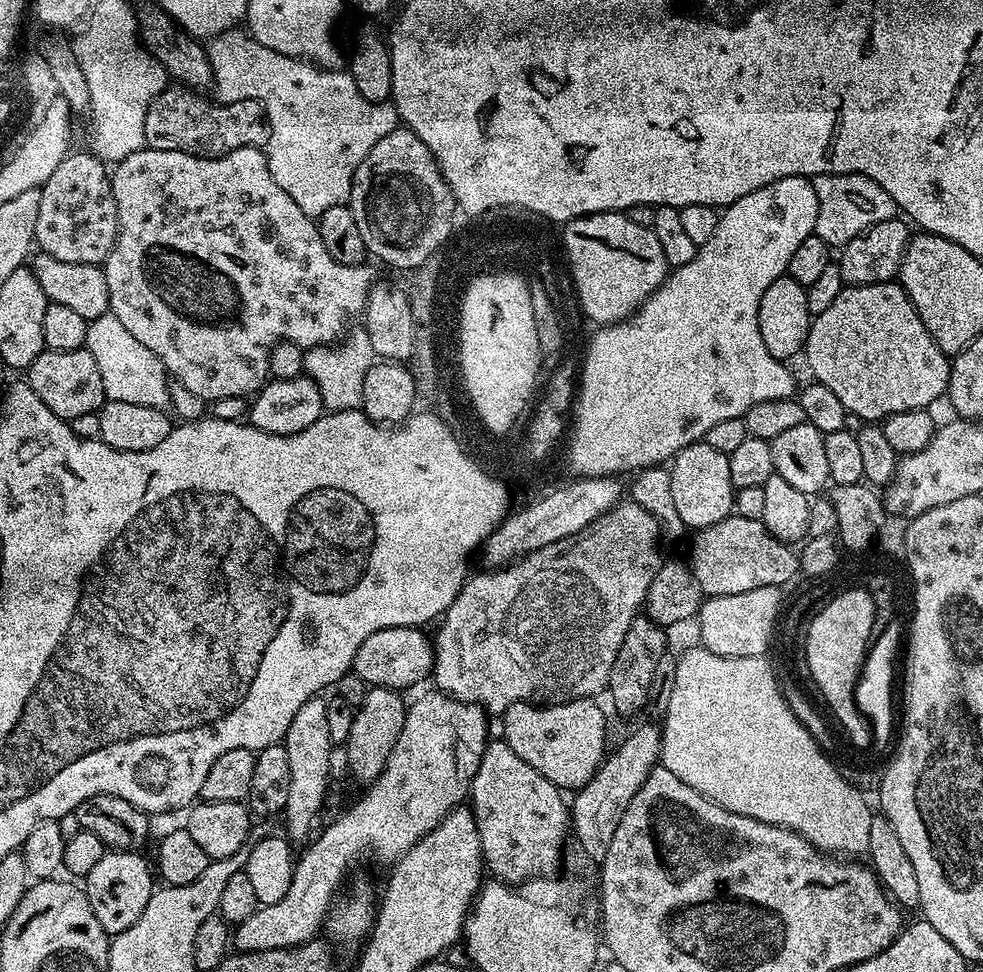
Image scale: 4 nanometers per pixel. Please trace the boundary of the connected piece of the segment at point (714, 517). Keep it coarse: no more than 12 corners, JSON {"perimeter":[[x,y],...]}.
{"perimeter":[[686,446],[668,468],[685,529],[733,515],[729,453]]}

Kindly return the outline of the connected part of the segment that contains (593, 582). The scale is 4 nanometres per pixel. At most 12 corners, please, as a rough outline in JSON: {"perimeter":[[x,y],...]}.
{"perimeter":[[624,498],[469,575],[434,632],[456,700],[599,697],[660,569]]}

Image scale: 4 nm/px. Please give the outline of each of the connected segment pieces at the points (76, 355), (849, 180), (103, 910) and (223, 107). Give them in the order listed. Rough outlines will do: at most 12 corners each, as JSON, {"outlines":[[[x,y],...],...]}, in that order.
{"outlines":[[[86,347],[47,349],[26,383],[64,420],[99,413],[102,375]],[[817,176],[815,235],[843,246],[897,215],[865,176]],[[136,850],[105,851],[83,877],[109,937],[138,922],[154,872]],[[159,92],[145,145],[221,156],[269,130],[257,100],[226,104]]]}

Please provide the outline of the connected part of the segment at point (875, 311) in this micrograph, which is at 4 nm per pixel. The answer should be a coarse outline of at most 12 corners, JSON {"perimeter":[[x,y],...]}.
{"perimeter":[[896,282],[841,288],[802,356],[860,422],[927,409],[949,357]]}

